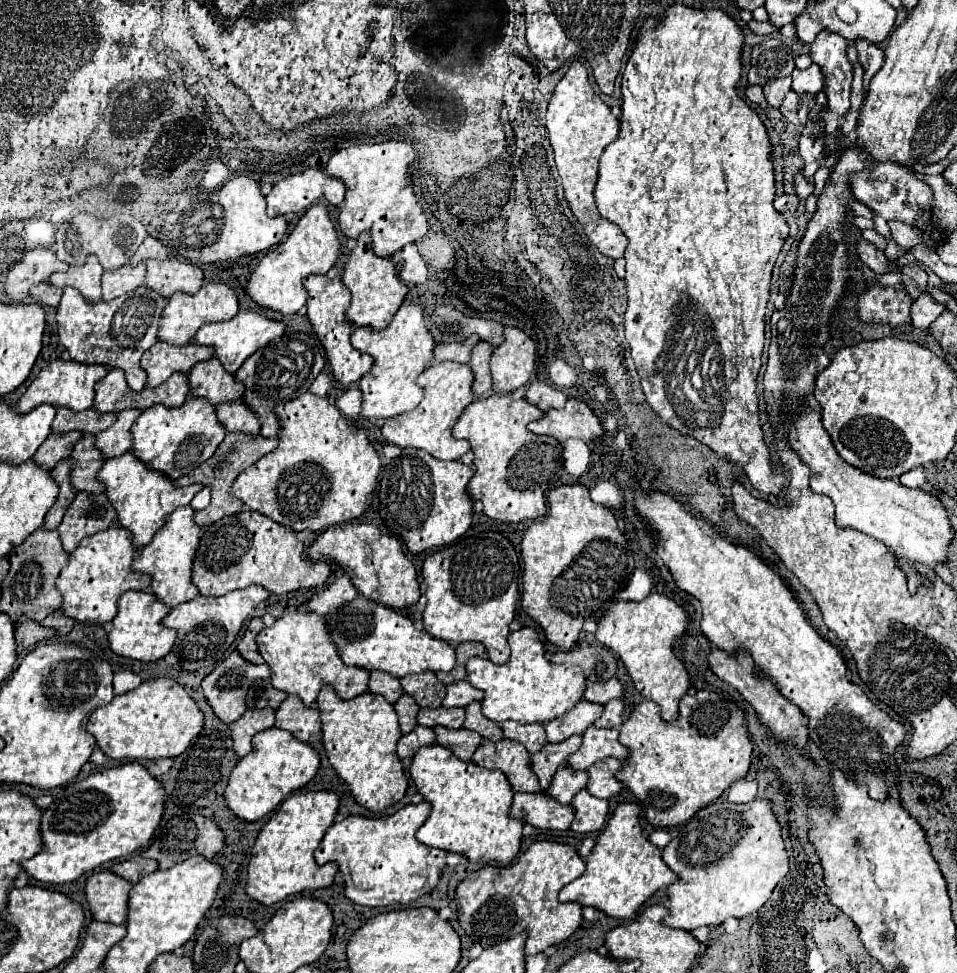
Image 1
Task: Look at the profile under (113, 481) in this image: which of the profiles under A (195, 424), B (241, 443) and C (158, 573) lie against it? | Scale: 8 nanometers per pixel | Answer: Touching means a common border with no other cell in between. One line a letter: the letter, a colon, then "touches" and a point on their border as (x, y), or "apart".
A: touches (150, 466)
B: touches (188, 484)
C: touches (163, 525)

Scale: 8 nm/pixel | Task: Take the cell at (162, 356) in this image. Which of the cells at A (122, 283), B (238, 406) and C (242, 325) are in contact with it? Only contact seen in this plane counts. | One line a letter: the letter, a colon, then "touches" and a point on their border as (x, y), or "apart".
A: apart
B: apart
C: touches (204, 345)

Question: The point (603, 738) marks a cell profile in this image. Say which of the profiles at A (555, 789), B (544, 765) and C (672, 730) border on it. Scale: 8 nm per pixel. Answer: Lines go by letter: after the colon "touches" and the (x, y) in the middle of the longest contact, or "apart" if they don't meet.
A: touches (576, 768)
B: touches (576, 750)
C: touches (623, 745)

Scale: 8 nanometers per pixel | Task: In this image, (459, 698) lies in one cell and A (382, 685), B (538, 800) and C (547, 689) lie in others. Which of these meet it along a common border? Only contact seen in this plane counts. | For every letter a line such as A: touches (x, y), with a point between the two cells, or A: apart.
A: apart
B: apart
C: touches (477, 688)

